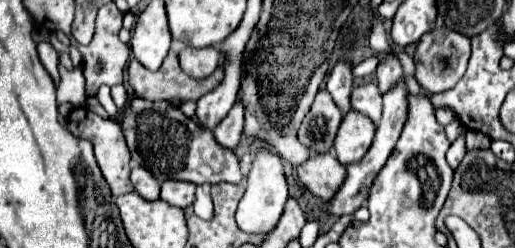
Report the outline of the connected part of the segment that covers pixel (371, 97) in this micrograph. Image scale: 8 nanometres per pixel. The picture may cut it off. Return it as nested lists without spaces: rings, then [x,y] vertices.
[[[375,82],[361,84],[351,92],[351,108],[369,116],[375,124],[381,120],[381,94]]]

